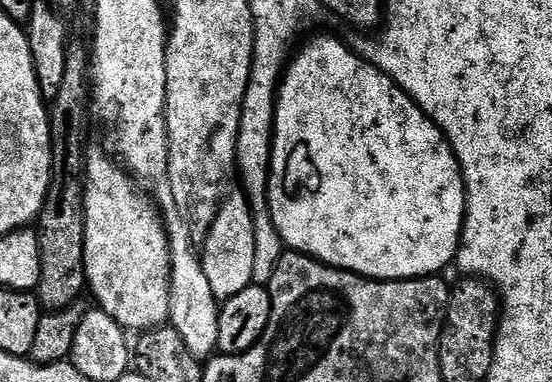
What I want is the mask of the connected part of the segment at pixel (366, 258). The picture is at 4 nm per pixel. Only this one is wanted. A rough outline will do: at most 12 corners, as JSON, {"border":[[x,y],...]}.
{"border":[[326,35],[270,144],[283,244],[364,279],[455,262],[466,180]]}

